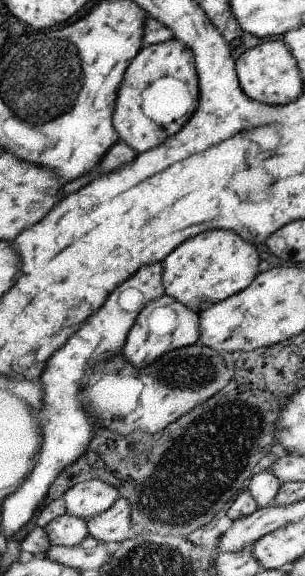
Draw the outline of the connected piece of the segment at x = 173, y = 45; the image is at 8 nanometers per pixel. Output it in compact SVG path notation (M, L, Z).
M166 40L162 44L154 44L154 46L146 46L138 52L138 56L132 60L132 64L128 66L126 70L126 76L124 76L124 82L118 90L118 100L116 100L116 112L114 112L114 118L112 118L112 124L118 132L118 138L120 142L128 144L130 148L138 150L138 152L144 152L148 148L154 148L158 146L160 142L166 140L166 130L162 126L158 126L156 122L152 122L150 118L146 118L142 112L140 112L140 90L144 90L148 84L152 84L154 80L170 74L170 76L188 76L190 80L184 80L186 82L186 88L192 90L192 98L196 98L200 92L198 92L198 86L196 86L196 74L198 70L194 70L196 66L196 60L194 60L194 52L180 40Z

